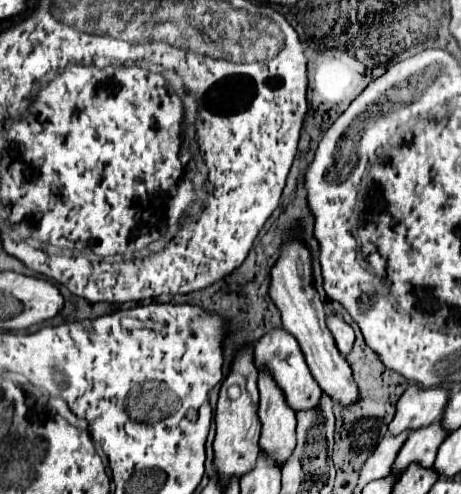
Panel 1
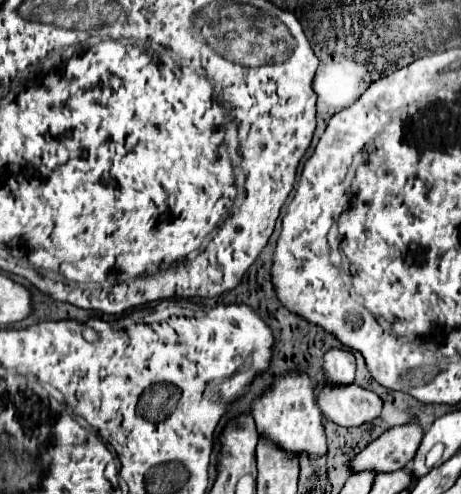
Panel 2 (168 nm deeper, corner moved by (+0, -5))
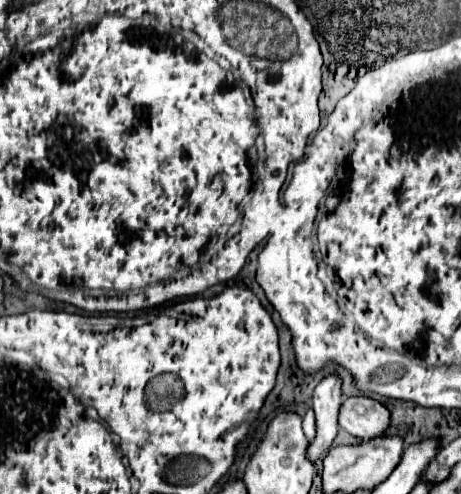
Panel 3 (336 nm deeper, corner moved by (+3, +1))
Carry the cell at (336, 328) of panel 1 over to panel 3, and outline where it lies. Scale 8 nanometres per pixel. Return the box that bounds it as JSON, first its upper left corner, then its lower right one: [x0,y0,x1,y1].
[306,377,342,463]

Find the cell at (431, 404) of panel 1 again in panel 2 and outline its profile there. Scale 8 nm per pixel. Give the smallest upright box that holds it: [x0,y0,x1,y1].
[351,421,423,473]

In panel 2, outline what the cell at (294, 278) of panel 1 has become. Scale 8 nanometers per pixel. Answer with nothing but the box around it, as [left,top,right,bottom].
[317,373,383,427]

